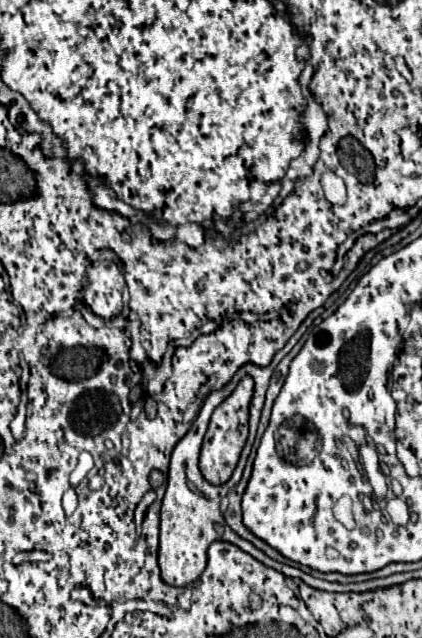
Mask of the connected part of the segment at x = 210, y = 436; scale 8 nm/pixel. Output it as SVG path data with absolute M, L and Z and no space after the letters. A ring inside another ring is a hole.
M243 380L237 386L237 394L231 394L225 398L213 412L209 430L205 434L203 450L201 450L201 472L211 484L225 484L241 456L241 450L245 446L247 434L249 434L249 404L253 398L253 380Z

